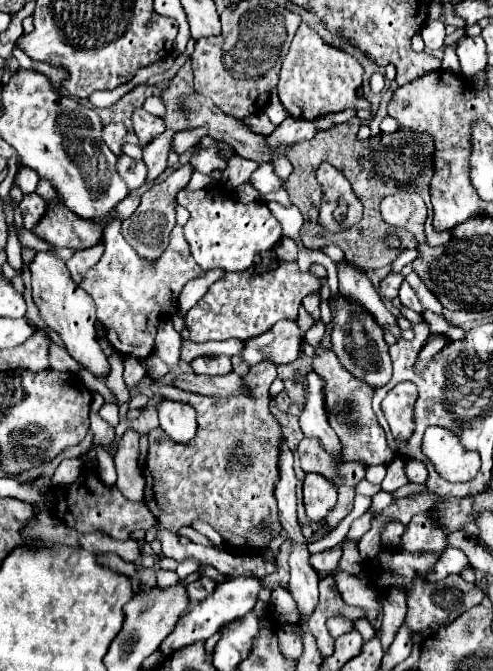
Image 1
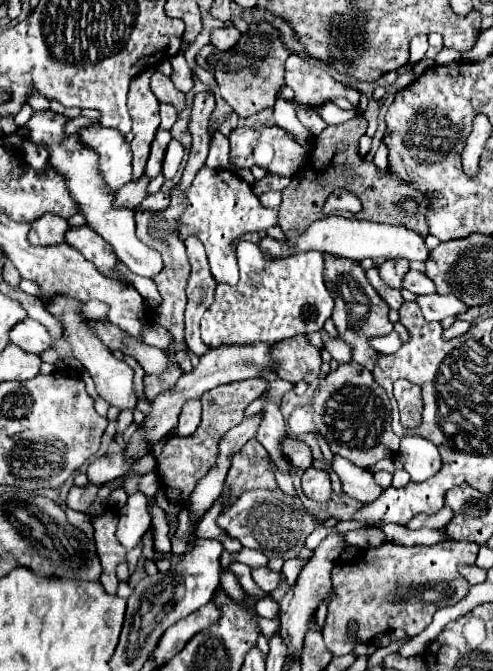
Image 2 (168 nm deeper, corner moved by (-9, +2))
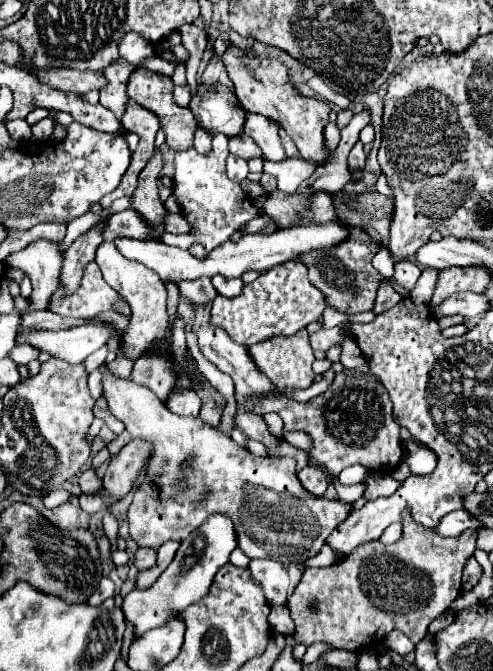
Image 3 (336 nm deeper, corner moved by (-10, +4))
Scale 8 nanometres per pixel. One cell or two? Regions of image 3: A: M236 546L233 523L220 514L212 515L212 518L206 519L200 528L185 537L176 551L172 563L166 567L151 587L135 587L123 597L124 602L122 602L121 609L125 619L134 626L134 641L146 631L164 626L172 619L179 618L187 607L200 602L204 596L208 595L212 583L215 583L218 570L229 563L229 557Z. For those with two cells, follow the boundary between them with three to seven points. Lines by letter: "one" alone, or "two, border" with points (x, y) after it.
A: one

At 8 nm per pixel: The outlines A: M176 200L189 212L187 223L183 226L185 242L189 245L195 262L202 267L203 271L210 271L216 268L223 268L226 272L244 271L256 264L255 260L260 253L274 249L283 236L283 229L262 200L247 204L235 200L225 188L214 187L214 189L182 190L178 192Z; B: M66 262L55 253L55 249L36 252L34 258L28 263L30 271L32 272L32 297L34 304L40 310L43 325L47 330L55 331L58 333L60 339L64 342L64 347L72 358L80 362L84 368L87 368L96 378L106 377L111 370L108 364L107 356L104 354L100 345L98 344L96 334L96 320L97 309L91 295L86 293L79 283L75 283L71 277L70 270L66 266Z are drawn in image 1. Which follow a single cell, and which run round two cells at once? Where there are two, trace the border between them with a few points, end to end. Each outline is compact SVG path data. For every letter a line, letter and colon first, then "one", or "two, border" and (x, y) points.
A: one
B: one

